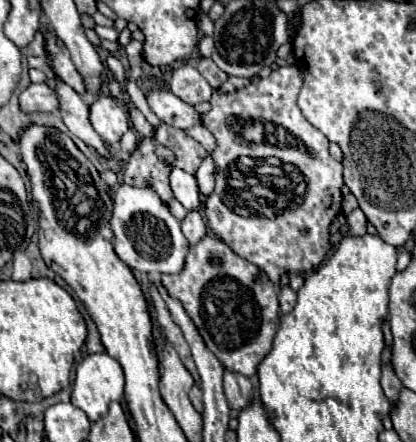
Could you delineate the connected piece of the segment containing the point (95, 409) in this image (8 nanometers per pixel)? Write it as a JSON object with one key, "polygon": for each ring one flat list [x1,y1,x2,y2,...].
{"polygon":[[89,354,77,364,71,404,81,408,91,422,105,416,109,402,121,400,125,388,123,370,109,354]]}

